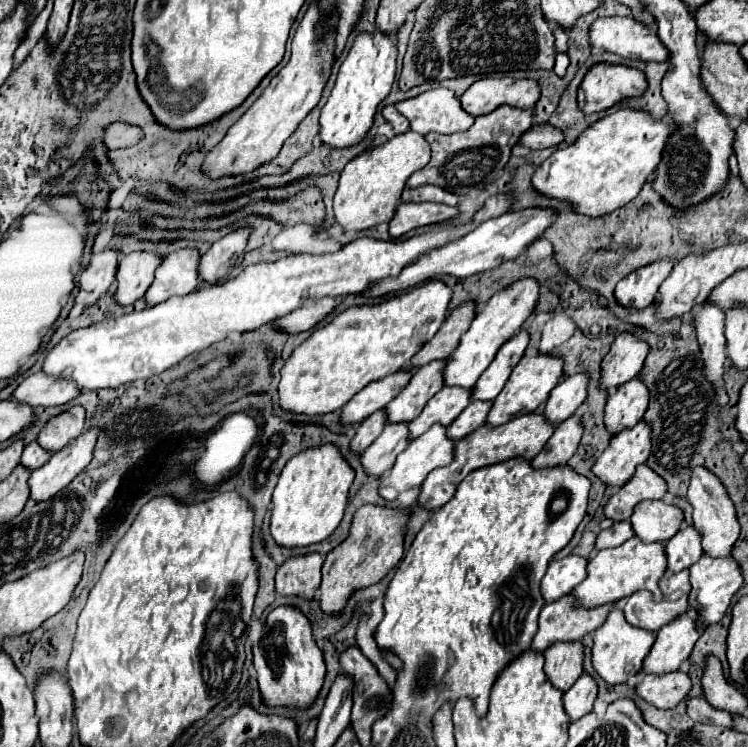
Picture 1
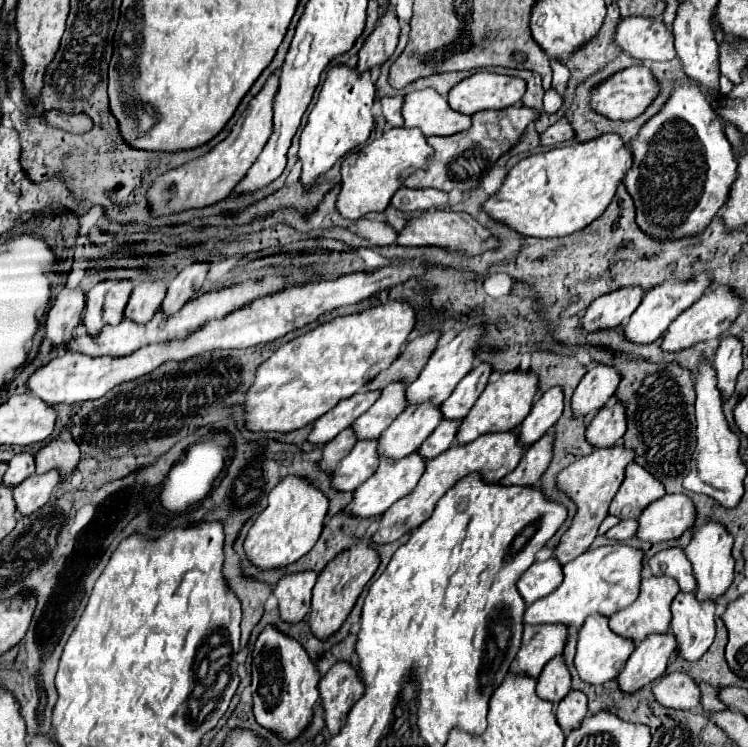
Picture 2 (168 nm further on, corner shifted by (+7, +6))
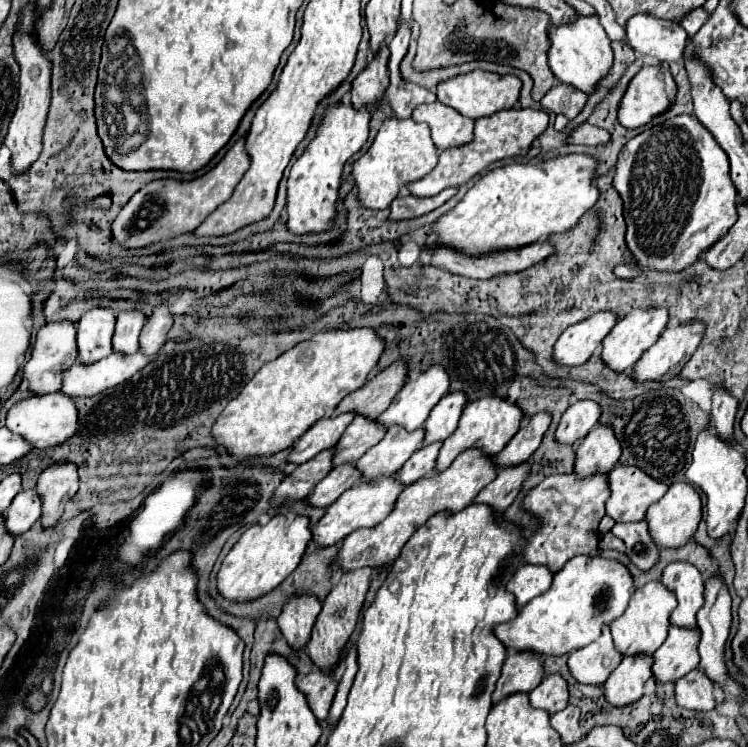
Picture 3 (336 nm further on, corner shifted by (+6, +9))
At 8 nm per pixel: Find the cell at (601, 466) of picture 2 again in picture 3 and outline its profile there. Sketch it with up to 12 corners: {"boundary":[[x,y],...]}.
{"boundary":[[555,474],[521,508],[525,564],[599,554],[607,474]]}

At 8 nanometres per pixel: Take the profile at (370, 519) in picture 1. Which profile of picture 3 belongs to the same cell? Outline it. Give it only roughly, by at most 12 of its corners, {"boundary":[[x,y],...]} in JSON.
{"boundary":[[371,570],[345,572],[313,626],[307,654],[335,670],[361,616]]}

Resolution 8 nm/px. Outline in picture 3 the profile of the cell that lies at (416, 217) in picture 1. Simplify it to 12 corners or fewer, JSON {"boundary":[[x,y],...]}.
{"boundary":[[539,240],[521,250],[469,258],[443,246],[425,248],[421,258],[467,278],[489,280],[527,270],[555,248]]}

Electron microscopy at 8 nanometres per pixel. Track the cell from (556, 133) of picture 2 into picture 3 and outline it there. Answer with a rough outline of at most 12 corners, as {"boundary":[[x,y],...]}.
{"boundary":[[581,124],[569,138],[571,144],[607,144],[607,130]]}

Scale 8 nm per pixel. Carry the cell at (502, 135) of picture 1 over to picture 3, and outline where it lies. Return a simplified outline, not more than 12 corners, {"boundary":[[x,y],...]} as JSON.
{"boundary":[[545,110],[475,120],[475,140],[443,150],[431,174],[407,184],[429,198],[489,164],[525,156],[547,128]]}

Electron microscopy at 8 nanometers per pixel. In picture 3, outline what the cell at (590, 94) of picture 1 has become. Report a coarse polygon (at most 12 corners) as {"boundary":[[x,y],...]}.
{"boundary":[[643,66],[621,100],[619,124],[641,128],[663,114],[677,84]]}

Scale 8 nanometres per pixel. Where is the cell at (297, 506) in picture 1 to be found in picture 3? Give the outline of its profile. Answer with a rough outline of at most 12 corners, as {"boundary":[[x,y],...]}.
{"boundary":[[275,514],[221,562],[231,602],[269,594],[297,568],[309,520]]}

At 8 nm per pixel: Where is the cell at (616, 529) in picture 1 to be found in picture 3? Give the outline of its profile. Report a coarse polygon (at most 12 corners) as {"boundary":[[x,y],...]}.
{"boundary":[[647,522],[615,524],[625,554],[641,572],[659,562]]}

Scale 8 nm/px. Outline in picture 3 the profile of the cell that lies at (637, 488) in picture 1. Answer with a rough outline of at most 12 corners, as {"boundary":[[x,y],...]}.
{"boundary":[[617,464],[605,508],[615,522],[641,522],[667,484]]}

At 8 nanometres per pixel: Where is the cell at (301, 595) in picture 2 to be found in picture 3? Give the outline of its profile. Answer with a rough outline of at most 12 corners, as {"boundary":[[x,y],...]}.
{"boundary":[[293,596],[277,624],[293,650],[307,646],[321,604]]}

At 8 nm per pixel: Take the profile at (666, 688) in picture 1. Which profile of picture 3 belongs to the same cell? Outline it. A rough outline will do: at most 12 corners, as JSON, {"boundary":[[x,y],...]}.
{"boundary":[[695,668],[675,684],[677,704],[713,710],[713,682]]}

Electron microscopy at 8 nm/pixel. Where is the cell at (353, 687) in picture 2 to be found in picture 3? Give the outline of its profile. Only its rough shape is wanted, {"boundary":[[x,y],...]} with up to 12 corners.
{"boundary":[[321,670],[297,680],[315,718],[325,720],[337,692]]}

